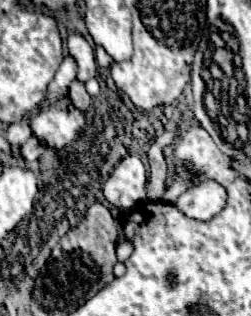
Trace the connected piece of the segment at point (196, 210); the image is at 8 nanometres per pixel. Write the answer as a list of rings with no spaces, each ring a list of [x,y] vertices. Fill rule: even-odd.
[[[213,180],[189,188],[179,196],[175,206],[193,220],[211,220],[227,202],[225,188]]]

